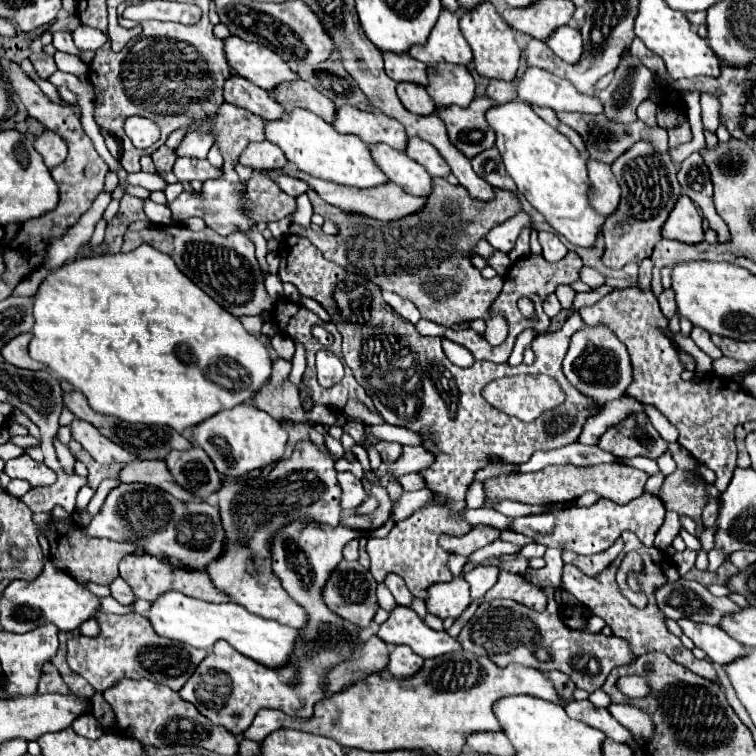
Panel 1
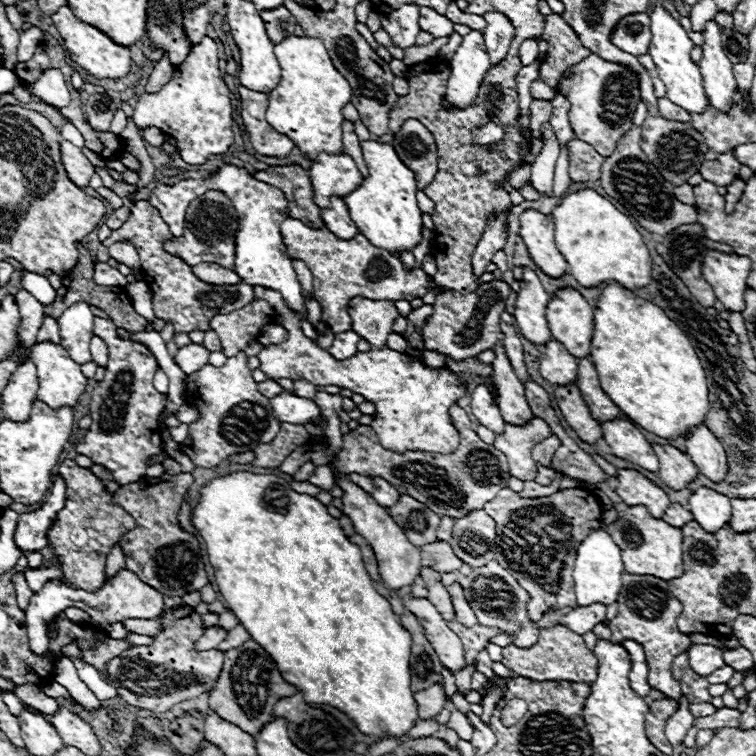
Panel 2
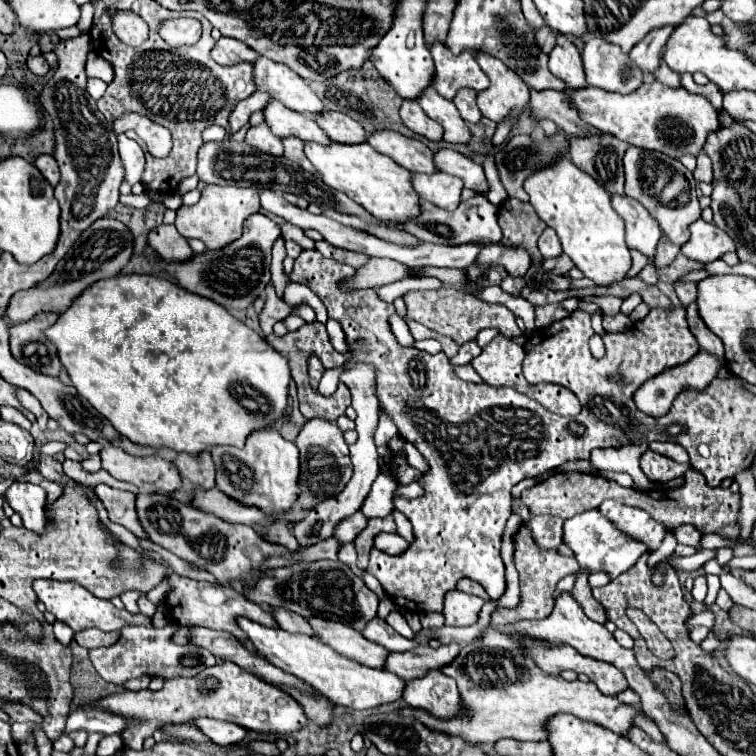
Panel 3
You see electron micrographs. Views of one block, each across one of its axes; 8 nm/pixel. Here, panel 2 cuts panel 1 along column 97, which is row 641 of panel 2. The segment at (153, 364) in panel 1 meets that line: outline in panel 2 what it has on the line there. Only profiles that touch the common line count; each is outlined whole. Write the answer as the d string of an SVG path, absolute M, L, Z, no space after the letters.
M230 472L226 476L218 476L204 484L200 488L200 500L196 508L192 510L192 526L198 530L198 534L206 542L208 558L210 564L214 566L214 576L216 576L216 586L226 600L228 608L238 616L240 624L248 630L252 640L256 640L264 650L274 658L274 662L280 668L280 674L284 676L286 682L294 684L300 692L304 692L306 702L314 704L332 704L338 710L346 712L358 726L360 732L364 734L374 734L374 736L402 736L406 730L410 730L418 722L418 712L416 712L416 702L414 694L410 690L410 646L412 638L410 634L400 626L396 614L392 612L390 604L386 598L382 598L374 582L370 580L360 548L348 540L344 530L338 524L338 518L332 518L322 502L318 502L314 496L294 492L290 484L274 474L252 474L252 472Z

